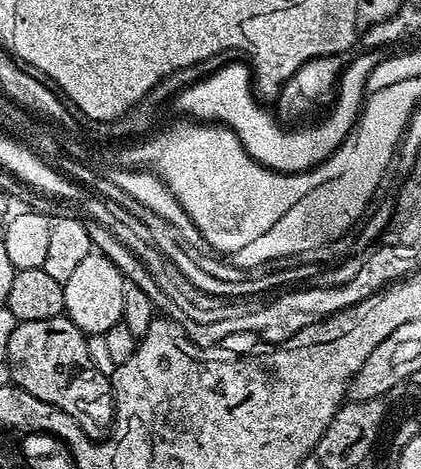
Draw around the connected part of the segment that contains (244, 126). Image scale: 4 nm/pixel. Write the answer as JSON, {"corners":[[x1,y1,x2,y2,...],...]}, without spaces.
{"corners":[[231,62,228,66,220,65,217,70,206,78,199,79,180,90,173,98,173,104,188,119,196,122,206,122,208,124,218,124,226,126,237,136,245,148,245,152,253,160,257,160,263,166,268,166,271,170,279,170,283,174,300,174,303,170,309,170,319,166,342,144,343,141,335,140,335,126,327,126,329,119,324,117,316,121,315,126,303,126,300,130,286,130,269,111,266,110,264,103,260,101,253,89,253,75,246,65,239,62]]}

